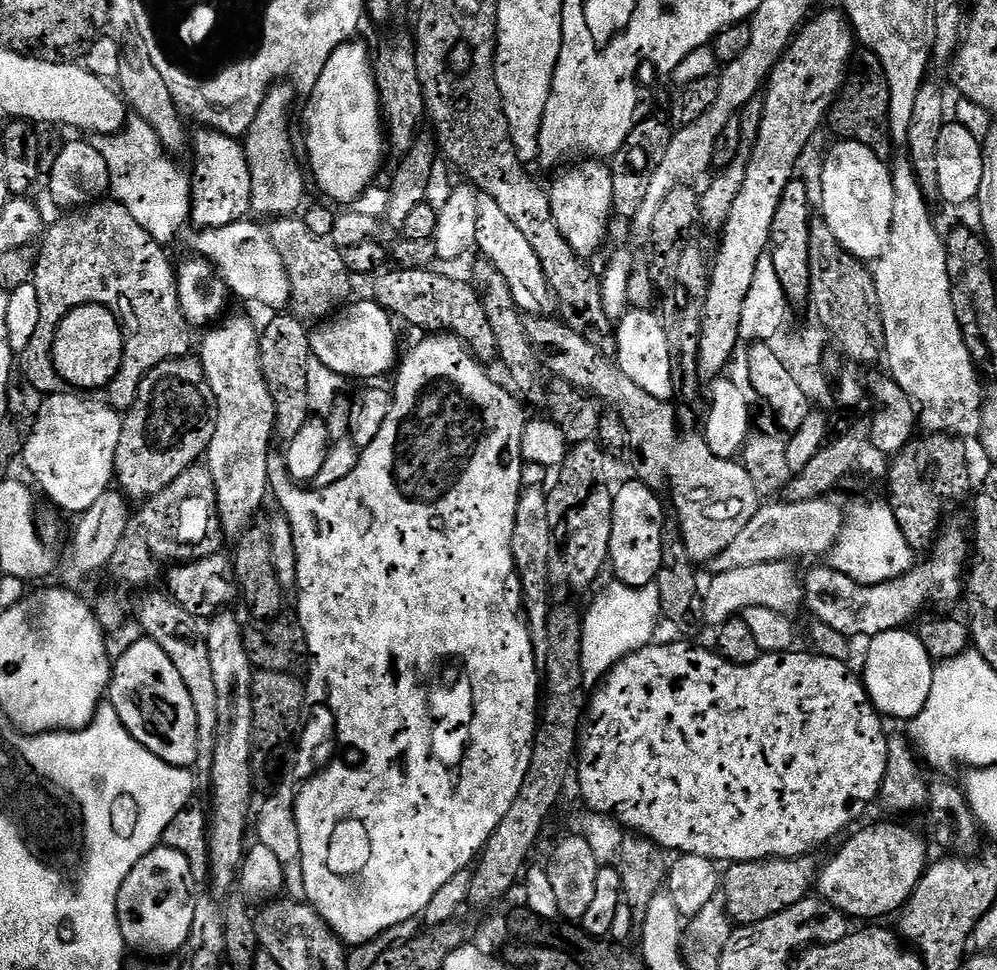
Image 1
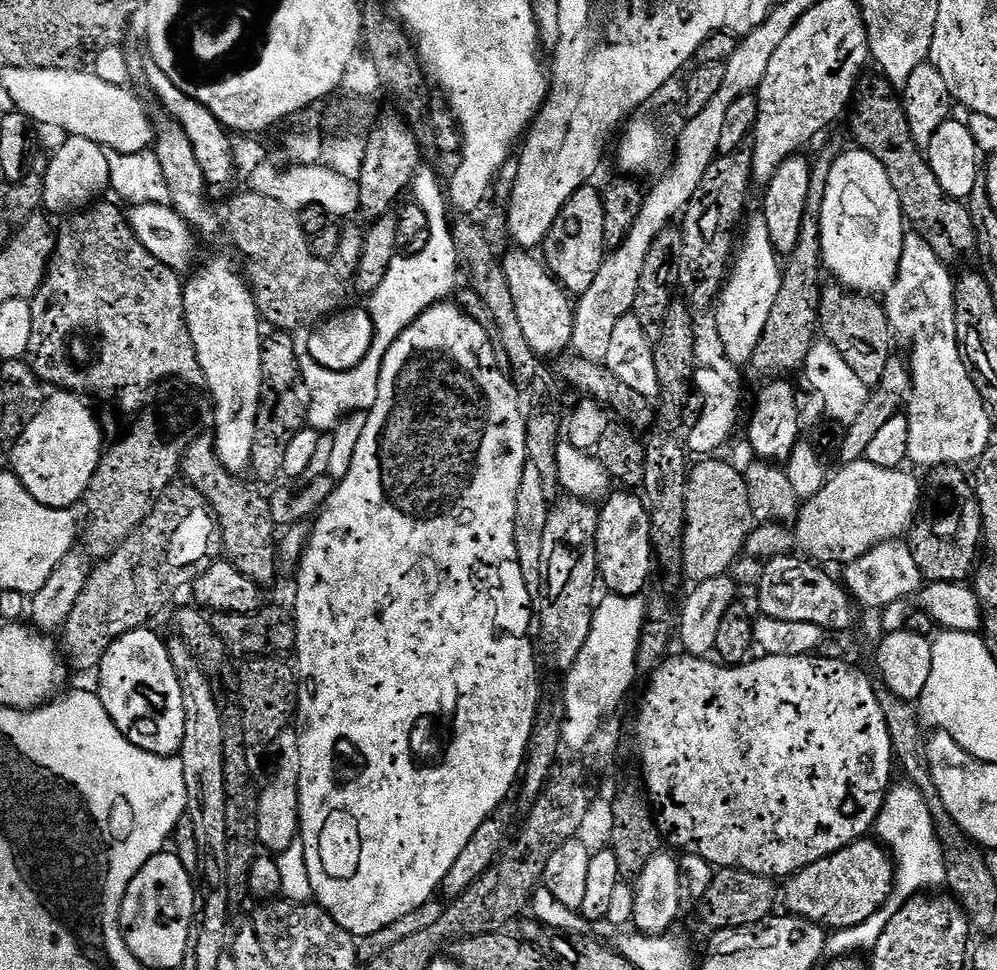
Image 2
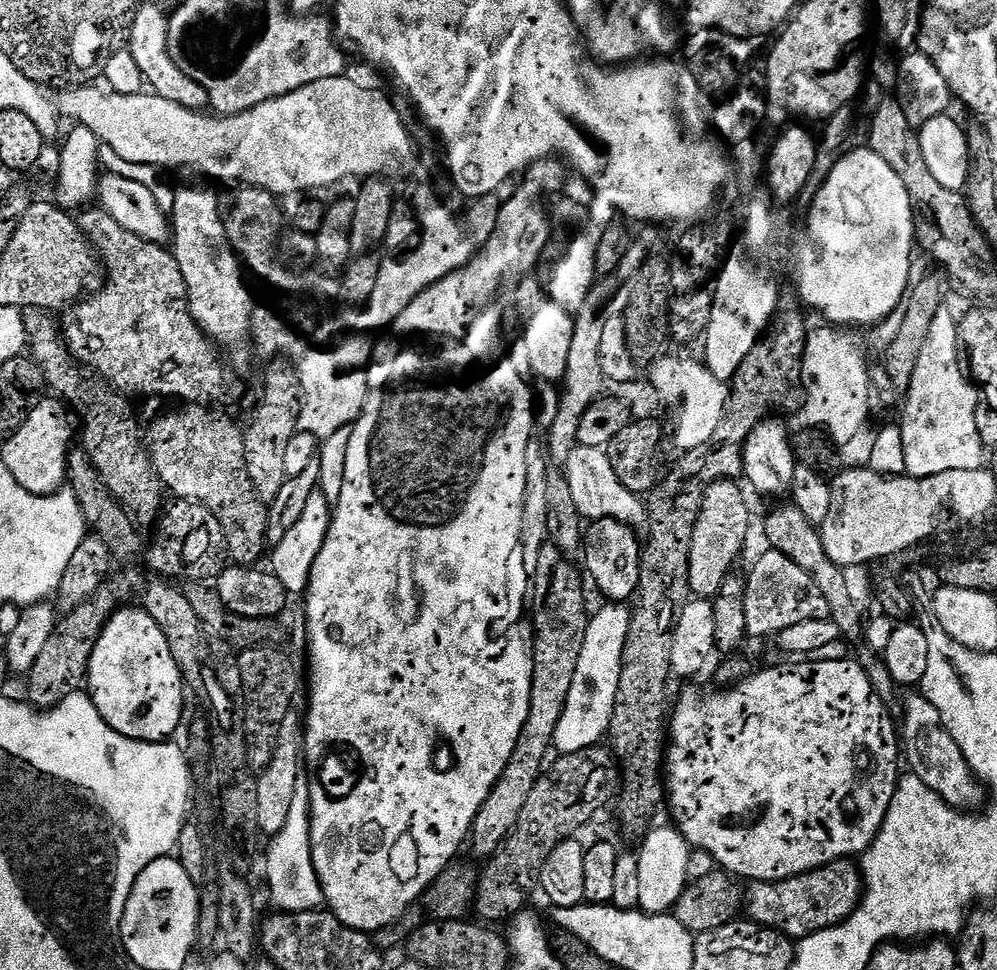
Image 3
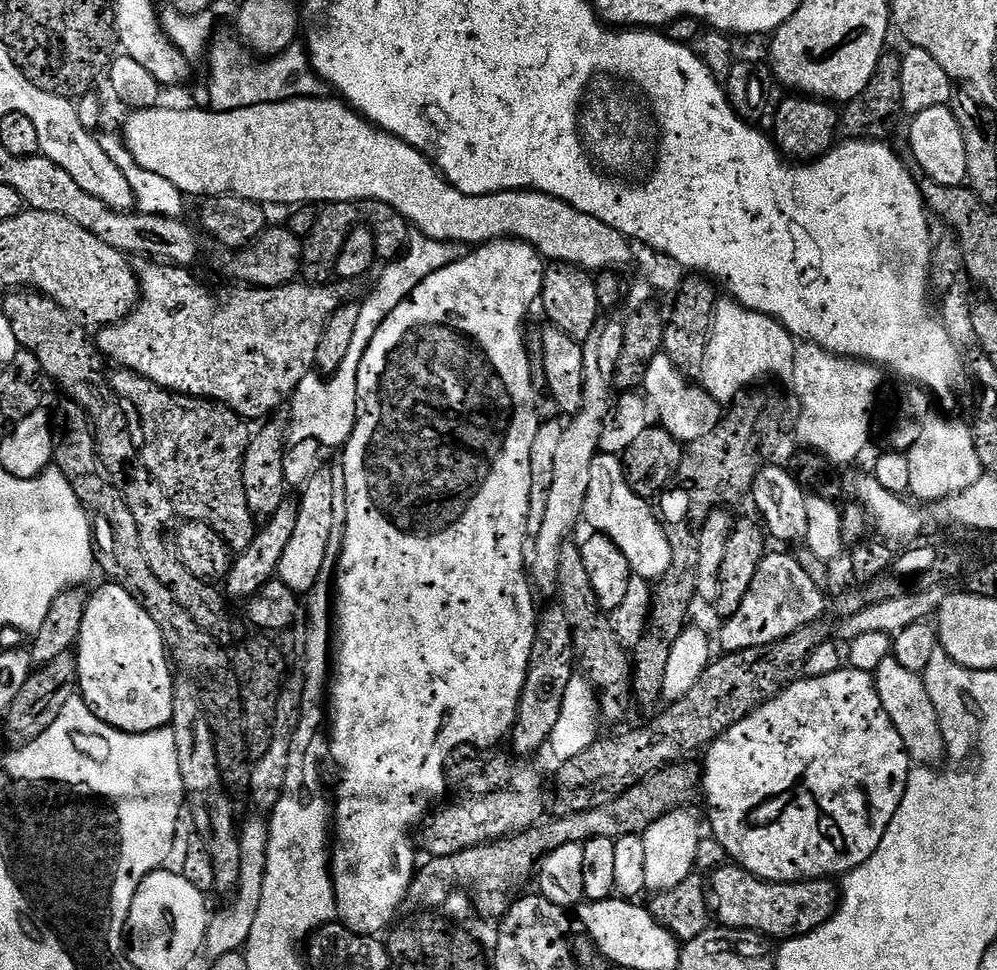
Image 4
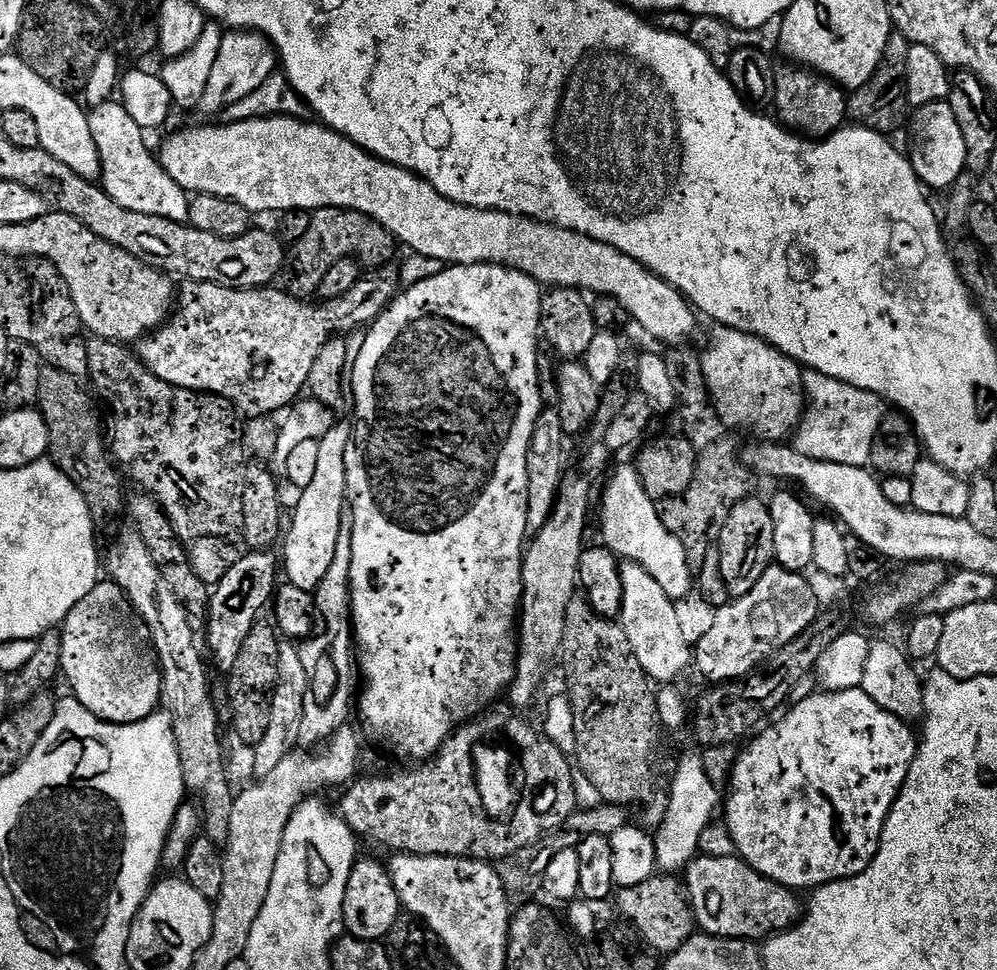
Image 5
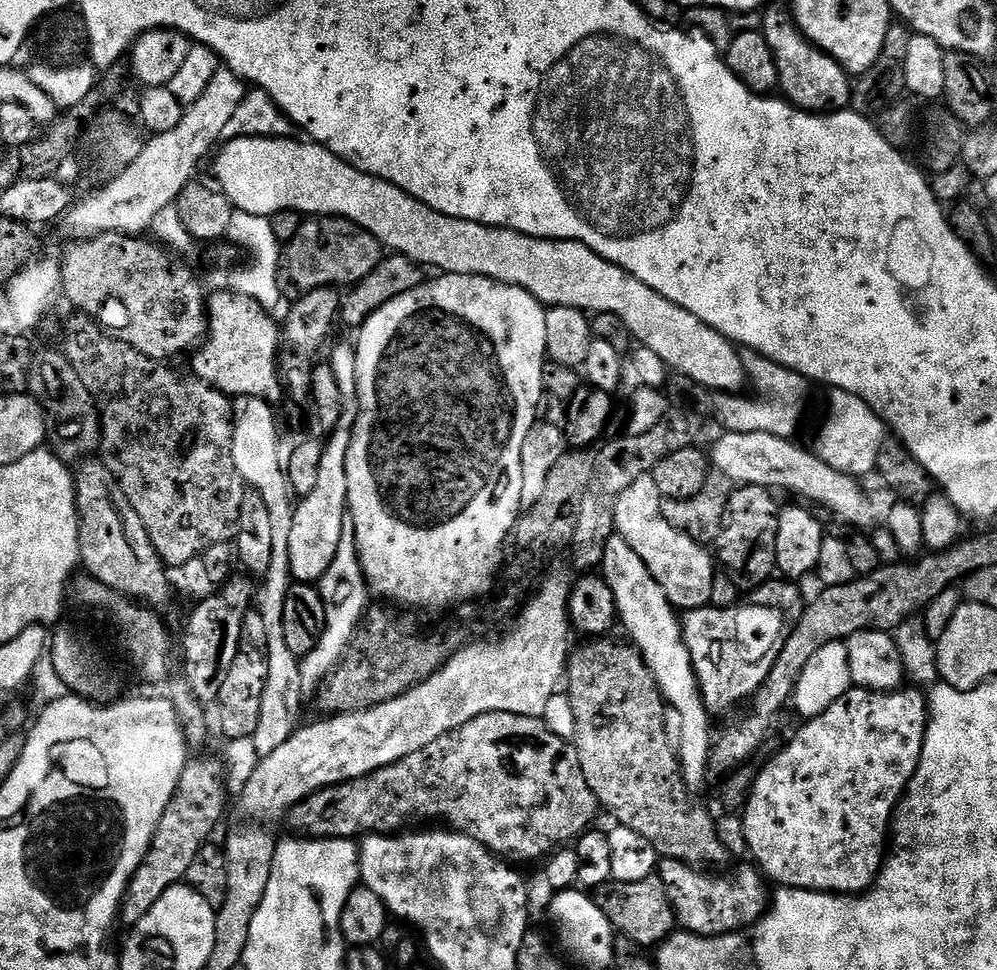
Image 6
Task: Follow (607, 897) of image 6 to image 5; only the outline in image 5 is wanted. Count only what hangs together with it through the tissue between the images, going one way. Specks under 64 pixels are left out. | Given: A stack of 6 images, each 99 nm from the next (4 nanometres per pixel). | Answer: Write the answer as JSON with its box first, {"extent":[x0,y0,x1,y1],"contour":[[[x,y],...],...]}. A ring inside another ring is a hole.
{"extent":[615,874,697,954],"contour":[[[657,874],[638,886],[621,888],[615,893],[616,908],[636,927],[636,932],[652,948],[671,954],[681,948],[697,931],[696,915],[688,900],[688,890],[683,879],[672,874]]]}

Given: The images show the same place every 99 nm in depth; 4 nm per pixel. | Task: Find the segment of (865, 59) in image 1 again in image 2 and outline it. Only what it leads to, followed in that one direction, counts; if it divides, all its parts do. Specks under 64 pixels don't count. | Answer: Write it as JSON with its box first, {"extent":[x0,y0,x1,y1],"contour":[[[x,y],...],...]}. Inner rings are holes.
{"extent":[847,74,976,266],"contour":[[[883,74],[876,76],[861,75],[856,83],[856,91],[847,117],[848,128],[852,131],[852,140],[857,149],[874,154],[878,162],[888,171],[890,186],[900,199],[900,207],[904,209],[904,219],[926,242],[930,242],[930,250],[938,254],[943,264],[955,266],[959,260],[971,257],[976,251],[974,238],[974,222],[970,222],[967,203],[955,200],[942,186],[938,186],[938,178],[934,178],[934,170],[930,170],[925,153],[914,142],[910,134],[908,119],[897,89],[893,88]]]}

